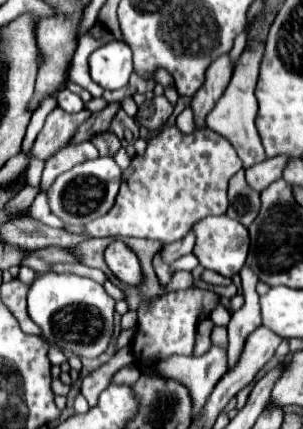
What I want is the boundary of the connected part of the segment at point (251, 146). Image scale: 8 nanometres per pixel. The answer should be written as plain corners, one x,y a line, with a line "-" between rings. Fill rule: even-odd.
255,42
251,46
249,52
243,52
235,64
233,70
233,78
225,90
225,94
221,96
221,100
217,102
217,106
209,112
207,116
207,128
223,134
233,148
237,150
241,162
243,162
243,170
247,170
249,166
263,162
267,156
263,152
257,128
255,128
255,116
257,116
257,98
255,98
255,84
257,84
257,74
259,74
259,62
263,56
263,46
259,42

